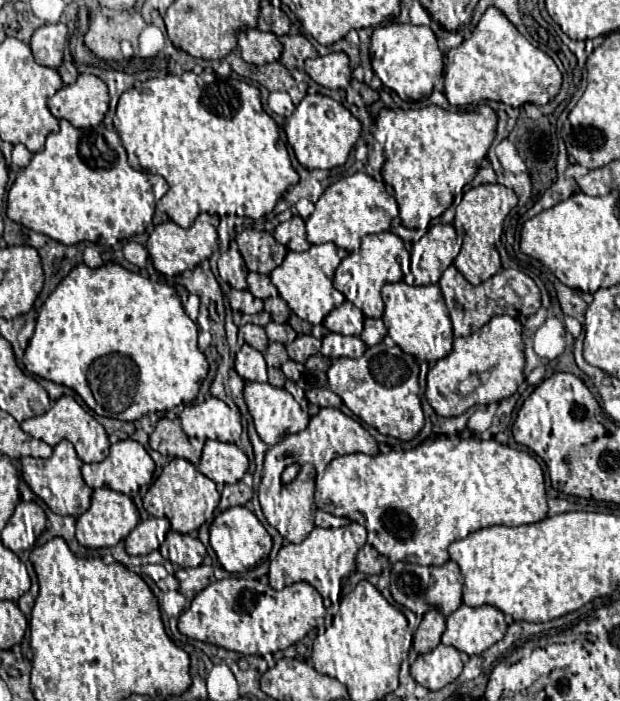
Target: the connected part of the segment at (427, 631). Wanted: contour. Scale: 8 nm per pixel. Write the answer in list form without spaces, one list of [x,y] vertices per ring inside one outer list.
[[[429,610],[423,616],[423,622],[419,624],[419,628],[413,636],[413,650],[417,654],[431,652],[435,646],[439,646],[443,632],[445,632],[445,618],[439,612]]]

